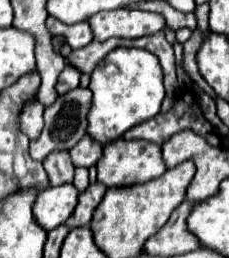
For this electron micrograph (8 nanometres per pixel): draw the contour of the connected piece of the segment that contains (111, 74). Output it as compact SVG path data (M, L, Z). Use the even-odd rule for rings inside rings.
M115 48L109 52L93 70L89 90L93 98L87 114L87 134L99 144L109 144L121 138L129 128L157 116L165 98L163 74L157 58L139 48Z

